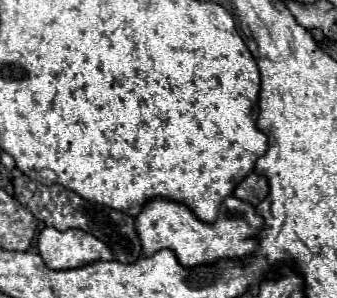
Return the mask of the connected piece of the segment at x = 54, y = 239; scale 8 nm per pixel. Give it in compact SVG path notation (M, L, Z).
M45 227L37 237L37 249L49 269L77 269L93 261L111 261L111 249L97 237L81 231L57 231Z

